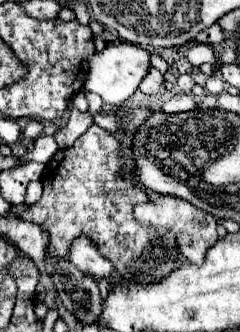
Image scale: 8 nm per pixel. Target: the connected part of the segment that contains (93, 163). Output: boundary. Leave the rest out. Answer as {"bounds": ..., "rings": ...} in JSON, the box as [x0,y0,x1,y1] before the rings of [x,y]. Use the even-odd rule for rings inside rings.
{"bounds":[24,124,180,284],"rings":[[[92,124],[74,146],[66,148],[60,156],[60,150],[48,162],[44,176],[44,194],[34,202],[26,212],[24,220],[42,224],[50,232],[48,254],[58,258],[66,256],[72,240],[80,234],[90,236],[102,256],[106,256],[118,274],[124,280],[138,280],[140,284],[162,280],[170,270],[176,268],[180,256],[178,246],[174,246],[174,234],[158,228],[142,228],[134,220],[134,204],[146,202],[146,190],[132,182],[124,180],[132,176],[134,160],[128,146],[124,146],[114,134]]]}

